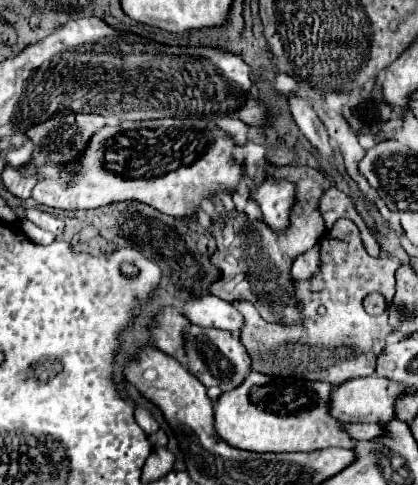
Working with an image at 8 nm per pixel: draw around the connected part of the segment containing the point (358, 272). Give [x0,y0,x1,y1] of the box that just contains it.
[234,218,402,384]

